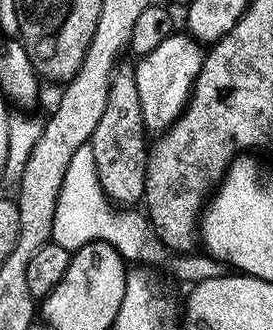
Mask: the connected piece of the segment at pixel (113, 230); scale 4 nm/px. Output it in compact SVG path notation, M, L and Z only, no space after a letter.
M90 144L81 145L70 161L66 182L61 188L51 239L71 252L92 241L110 242L127 262L138 260L147 250L150 238L152 240L151 227L143 217L128 218L116 210L119 209L112 208L100 185Z

